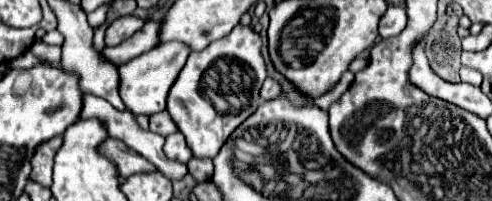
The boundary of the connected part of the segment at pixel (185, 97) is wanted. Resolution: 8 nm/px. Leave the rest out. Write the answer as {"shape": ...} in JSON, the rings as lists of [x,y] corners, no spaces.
{"shape":[[[241,23],[227,37],[187,57],[185,67],[169,91],[167,111],[189,141],[195,157],[215,157],[219,153],[227,137],[257,109],[259,89],[265,77],[261,37]]]}

